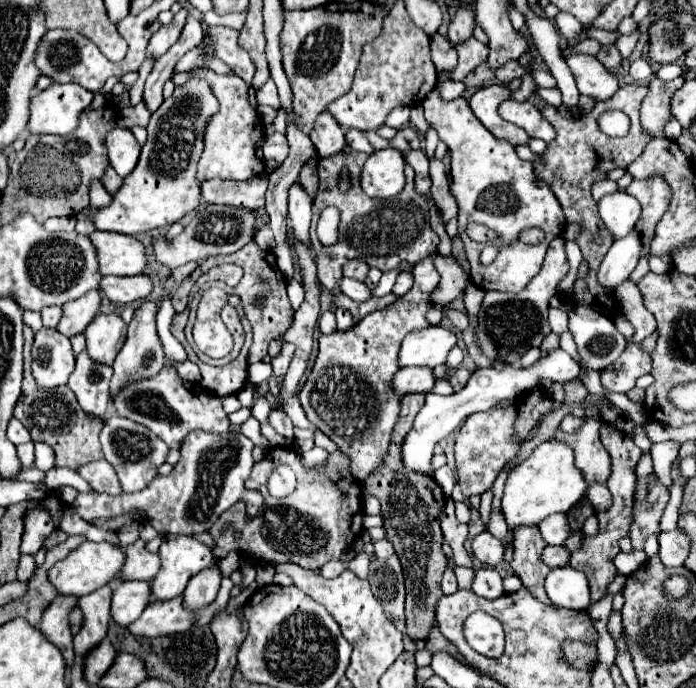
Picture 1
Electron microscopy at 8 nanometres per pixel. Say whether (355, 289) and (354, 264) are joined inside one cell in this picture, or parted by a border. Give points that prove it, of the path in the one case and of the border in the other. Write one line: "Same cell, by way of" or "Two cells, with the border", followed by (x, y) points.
Two cells, with the border (344, 276), (356, 279), (357, 281), (365, 282)

